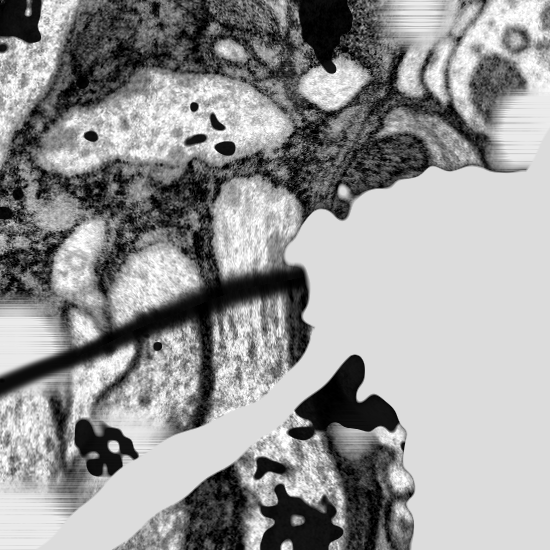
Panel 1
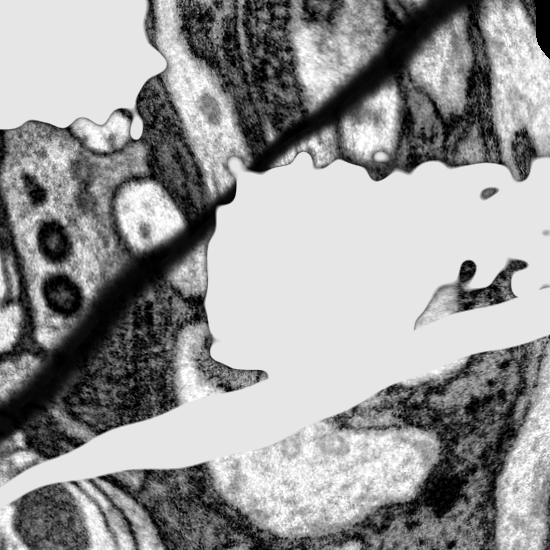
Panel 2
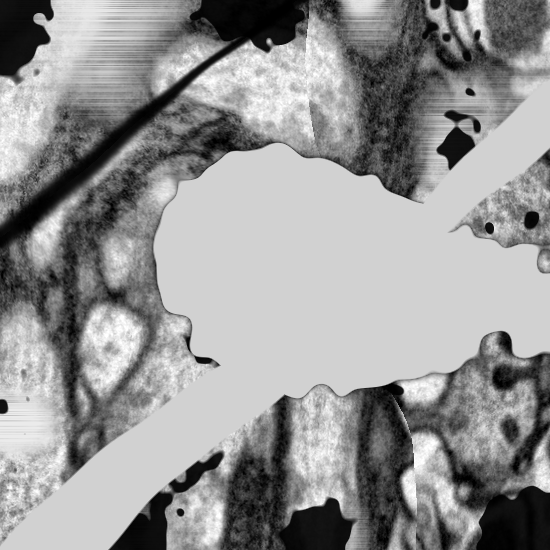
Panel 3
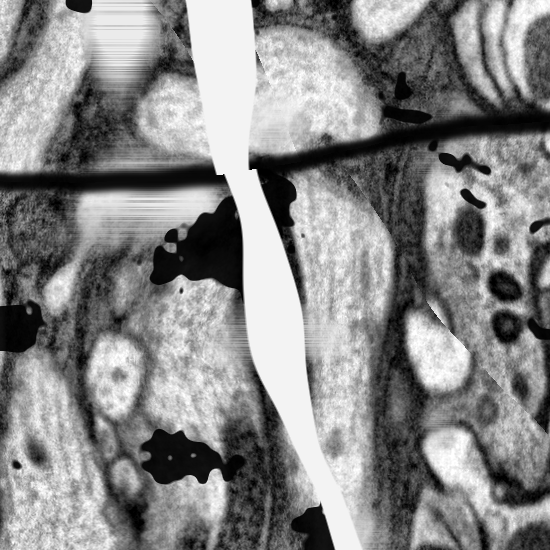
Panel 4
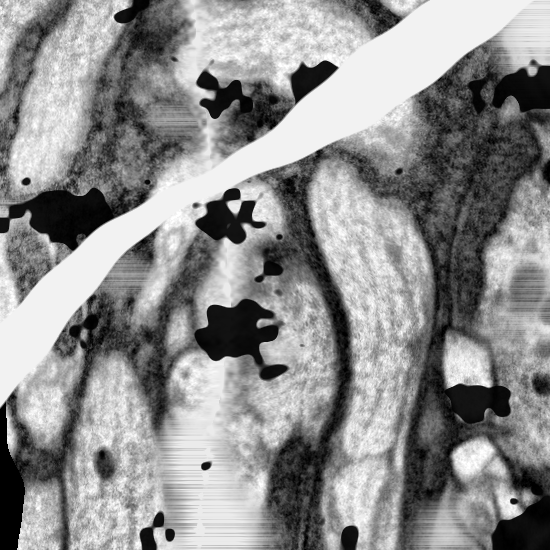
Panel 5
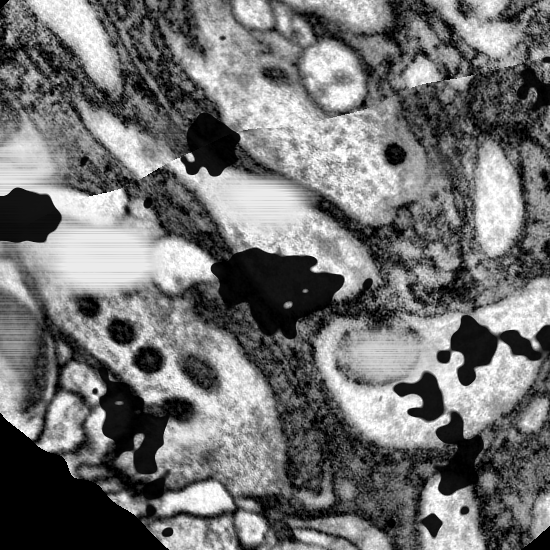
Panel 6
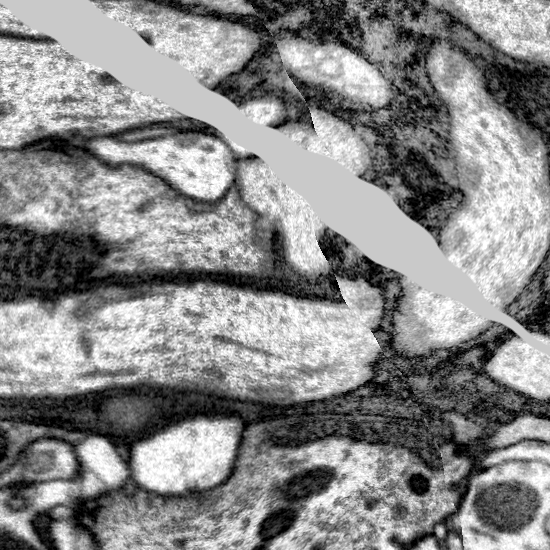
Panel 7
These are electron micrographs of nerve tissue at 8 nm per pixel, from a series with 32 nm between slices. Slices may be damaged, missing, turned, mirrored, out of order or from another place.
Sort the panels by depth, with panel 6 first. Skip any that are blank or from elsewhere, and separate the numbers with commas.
6, 2, 4, 3, 5, 7, 1

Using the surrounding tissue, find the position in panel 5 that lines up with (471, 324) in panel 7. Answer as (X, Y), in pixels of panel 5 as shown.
(353, 35)

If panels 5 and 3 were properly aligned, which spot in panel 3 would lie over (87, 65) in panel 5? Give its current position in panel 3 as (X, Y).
(51, 72)

